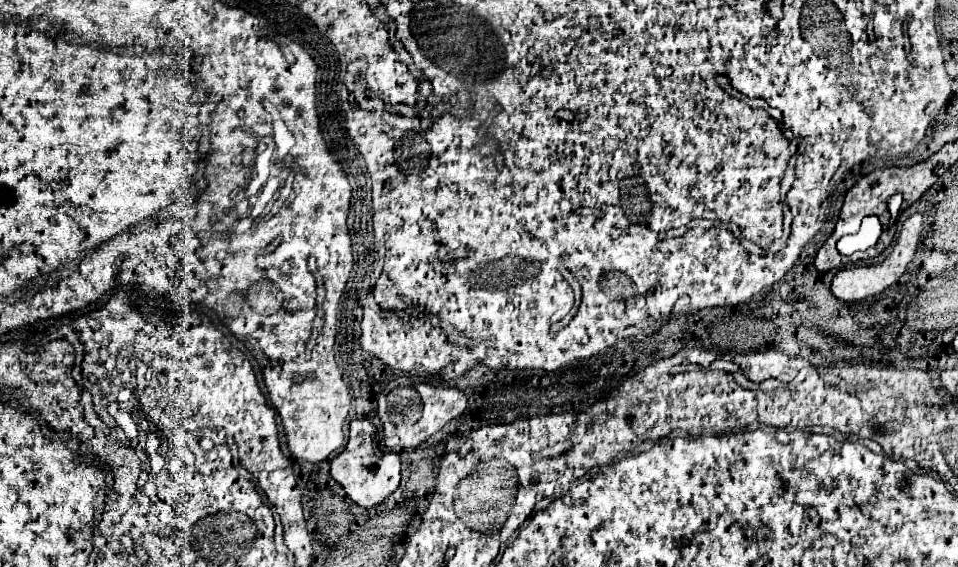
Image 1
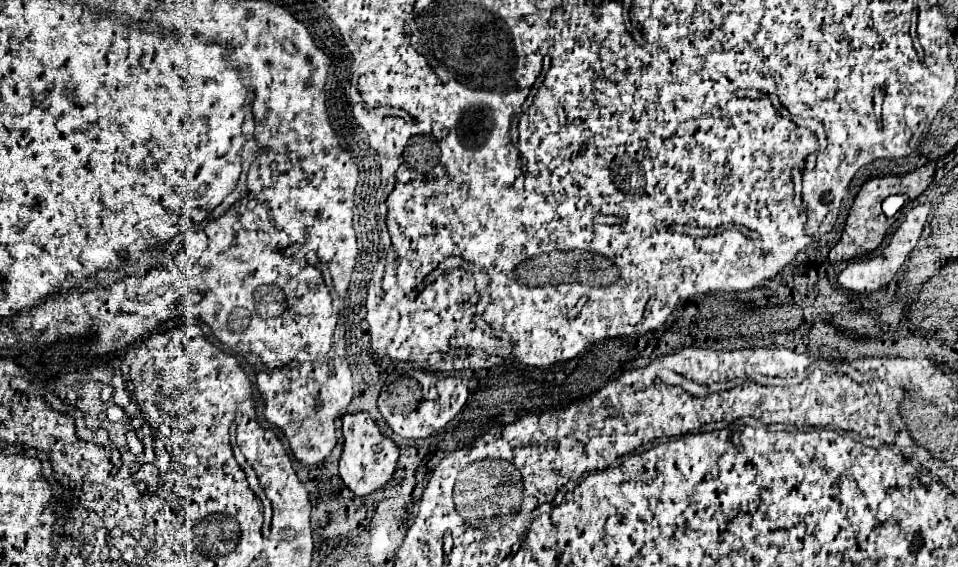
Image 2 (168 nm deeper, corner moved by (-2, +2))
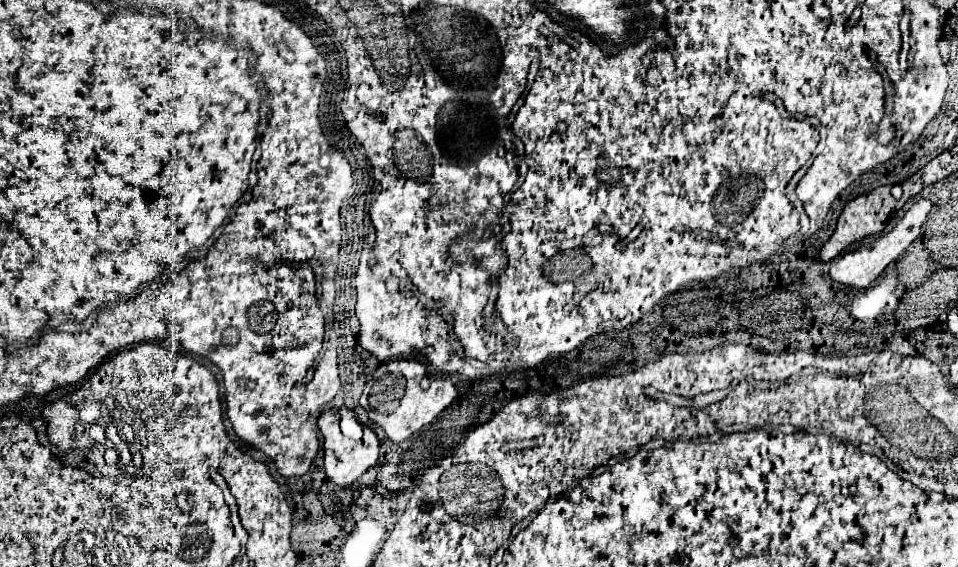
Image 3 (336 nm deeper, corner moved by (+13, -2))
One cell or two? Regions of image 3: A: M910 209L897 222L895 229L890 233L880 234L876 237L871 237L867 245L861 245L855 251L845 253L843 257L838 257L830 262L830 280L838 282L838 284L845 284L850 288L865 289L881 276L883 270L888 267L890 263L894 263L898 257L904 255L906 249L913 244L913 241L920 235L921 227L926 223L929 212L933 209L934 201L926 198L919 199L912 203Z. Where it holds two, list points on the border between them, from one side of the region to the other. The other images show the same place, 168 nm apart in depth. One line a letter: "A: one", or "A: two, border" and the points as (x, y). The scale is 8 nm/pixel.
A: one

